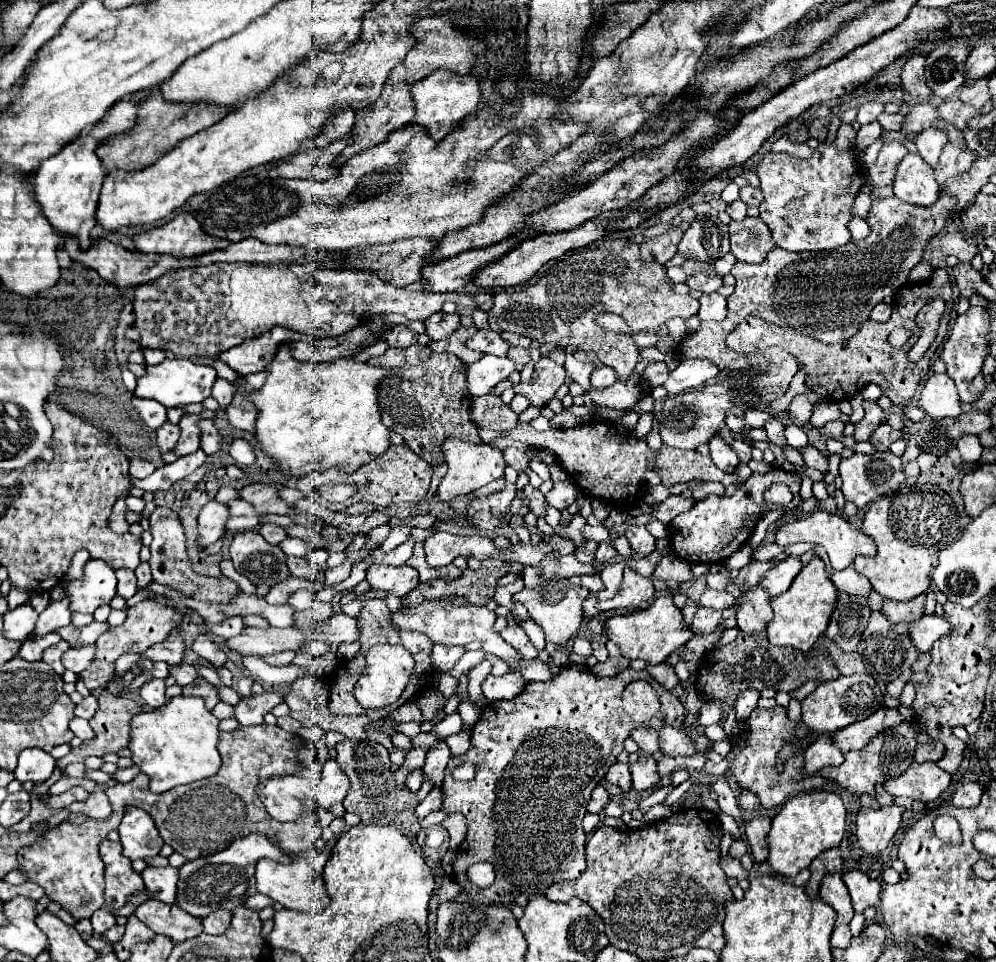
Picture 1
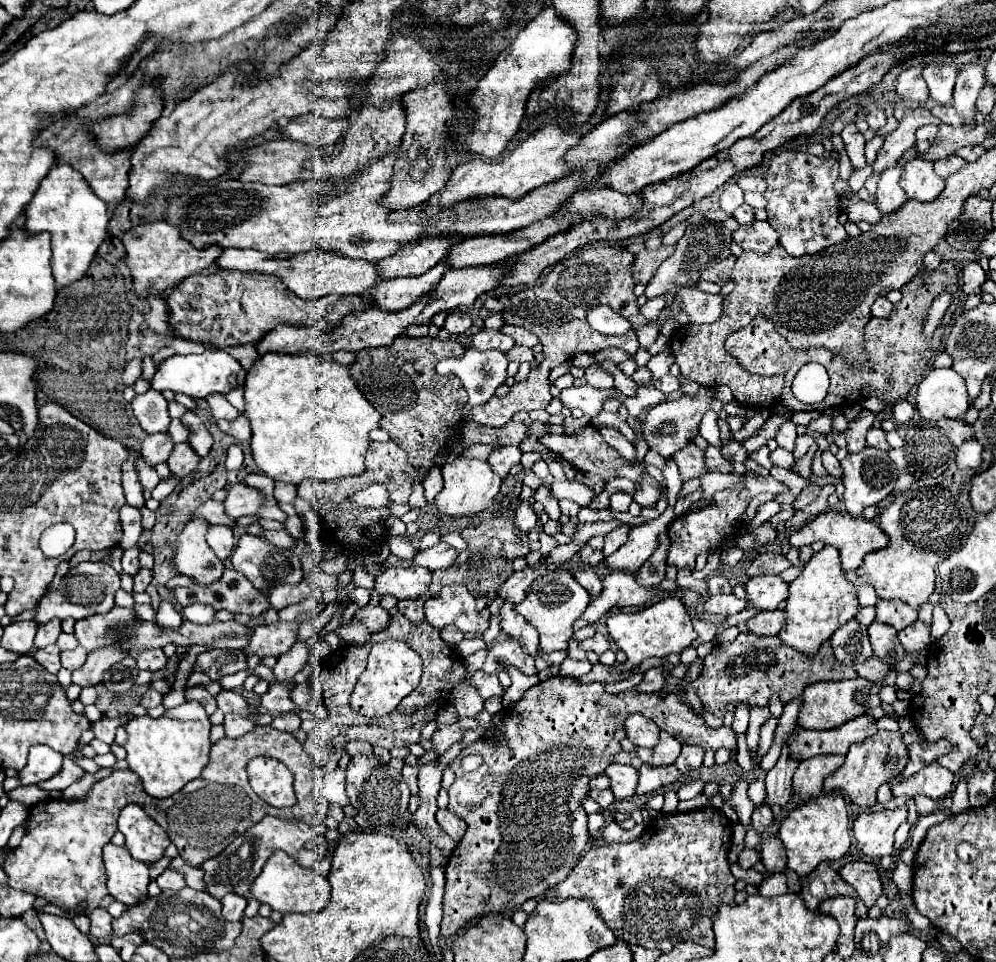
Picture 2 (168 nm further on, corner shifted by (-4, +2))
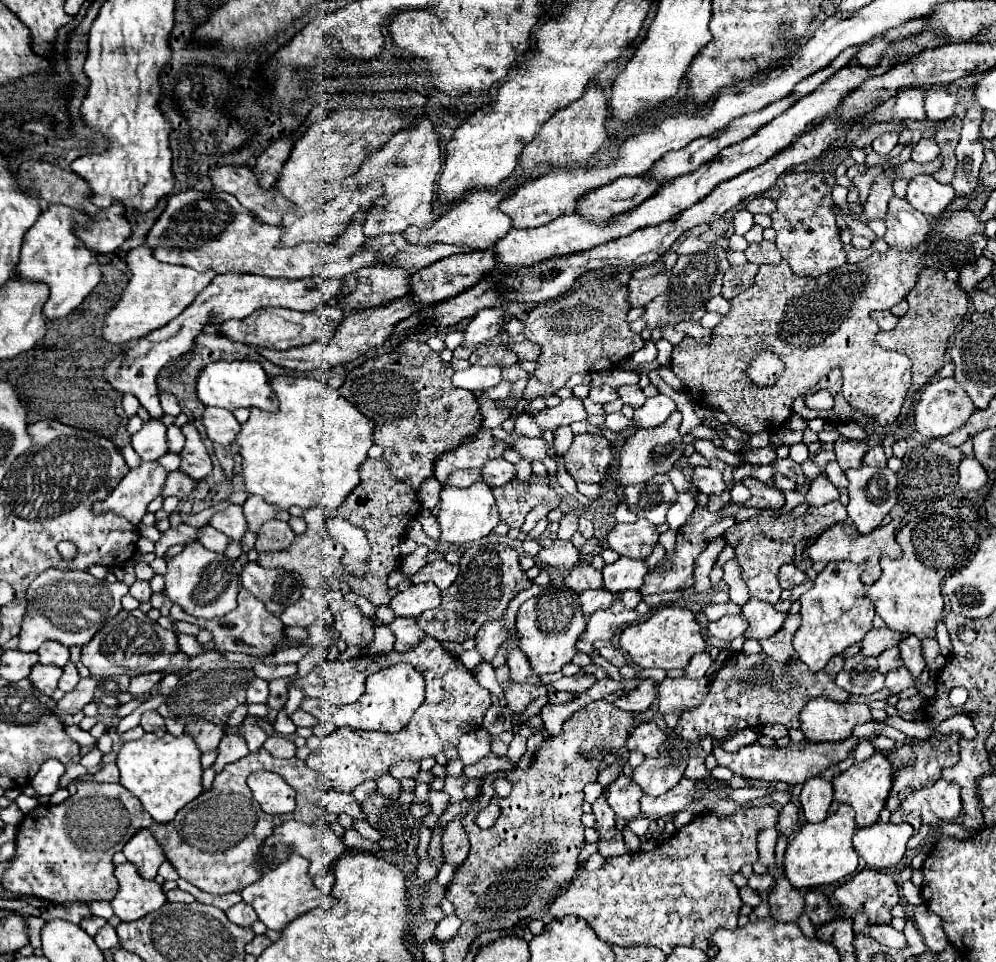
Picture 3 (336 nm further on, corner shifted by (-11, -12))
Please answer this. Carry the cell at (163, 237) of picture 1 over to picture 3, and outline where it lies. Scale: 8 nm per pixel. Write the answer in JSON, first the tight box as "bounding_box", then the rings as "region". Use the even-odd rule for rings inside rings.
{"bounding_box":[104,245,216,345],"region":[[[140,245],[132,251],[128,251],[126,263],[132,273],[132,279],[130,279],[128,287],[124,289],[122,299],[108,313],[106,323],[104,323],[104,339],[108,339],[110,343],[118,343],[118,345],[128,343],[130,339],[140,339],[140,337],[152,333],[154,329],[170,323],[216,277],[216,271],[198,273],[198,271],[192,271],[190,267],[160,263],[154,257],[152,247],[146,247],[146,245]]]}

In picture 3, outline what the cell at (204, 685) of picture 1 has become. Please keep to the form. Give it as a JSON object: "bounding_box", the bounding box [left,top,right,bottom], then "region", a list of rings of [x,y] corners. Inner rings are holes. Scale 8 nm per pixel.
{"bounding_box":[186,717,226,753],"region":[[[188,717],[186,719],[186,731],[194,733],[200,751],[208,753],[208,751],[218,747],[222,735],[226,733],[226,727],[224,725],[216,725],[212,721],[206,721],[206,719],[192,719],[192,717]]]}

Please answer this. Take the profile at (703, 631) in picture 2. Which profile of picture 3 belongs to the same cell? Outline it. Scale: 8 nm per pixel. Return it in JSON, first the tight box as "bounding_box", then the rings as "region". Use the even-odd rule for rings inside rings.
{"bounding_box":[684,651,712,679],"region":[[[708,651],[698,653],[698,655],[692,657],[690,665],[684,669],[684,671],[686,671],[686,677],[690,677],[690,679],[700,679],[700,677],[706,675],[706,671],[708,671],[710,665],[712,665],[712,657],[710,657],[710,653],[708,653]]]}

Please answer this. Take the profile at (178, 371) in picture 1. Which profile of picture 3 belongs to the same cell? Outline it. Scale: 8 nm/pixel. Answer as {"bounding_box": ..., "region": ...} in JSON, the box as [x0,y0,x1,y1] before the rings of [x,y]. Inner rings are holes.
{"bounding_box":[196,361,278,411],"region":[[[216,361],[208,363],[196,379],[196,397],[208,407],[222,407],[234,411],[238,407],[260,407],[264,411],[276,411],[278,401],[270,389],[268,375],[256,361]]]}

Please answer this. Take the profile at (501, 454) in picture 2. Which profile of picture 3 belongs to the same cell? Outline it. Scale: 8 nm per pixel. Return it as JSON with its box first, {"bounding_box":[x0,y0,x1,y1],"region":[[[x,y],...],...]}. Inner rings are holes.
{"bounding_box":[482,459,516,487],"region":[[[494,459],[492,463],[486,463],[482,467],[482,479],[490,485],[490,487],[498,487],[498,485],[506,485],[516,477],[516,469],[512,463],[508,463],[506,459]]]}

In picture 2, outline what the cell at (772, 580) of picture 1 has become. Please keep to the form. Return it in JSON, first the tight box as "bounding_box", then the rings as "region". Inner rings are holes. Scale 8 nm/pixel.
{"bounding_box":[745,575,789,611],"region":[[[779,575],[753,577],[753,579],[749,579],[745,583],[747,601],[757,611],[773,611],[773,609],[777,609],[779,603],[787,599],[787,589],[789,589],[789,585],[785,581],[781,581]]]}

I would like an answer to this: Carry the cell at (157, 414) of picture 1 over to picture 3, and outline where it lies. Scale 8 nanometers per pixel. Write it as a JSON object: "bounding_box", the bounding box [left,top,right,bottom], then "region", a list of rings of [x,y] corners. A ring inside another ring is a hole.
{"bounding_box":[132,417,168,461],"region":[[[162,417],[148,419],[138,433],[132,435],[132,447],[142,457],[142,461],[156,461],[168,451],[166,425]]]}

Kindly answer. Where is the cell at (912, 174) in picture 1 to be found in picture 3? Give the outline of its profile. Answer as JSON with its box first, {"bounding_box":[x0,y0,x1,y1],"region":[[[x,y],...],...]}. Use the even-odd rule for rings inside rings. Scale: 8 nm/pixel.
{"bounding_box":[906,173,956,217],"region":[[[924,173],[910,181],[906,193],[908,203],[928,217],[940,217],[954,197],[956,193],[950,185],[942,185],[932,175]]]}

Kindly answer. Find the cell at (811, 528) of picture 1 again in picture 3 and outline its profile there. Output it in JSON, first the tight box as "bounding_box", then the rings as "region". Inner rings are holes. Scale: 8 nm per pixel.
{"bounding_box":[808,517,902,585],"region":[[[893,517],[892,521],[886,525],[886,527],[878,527],[878,529],[874,529],[874,531],[868,533],[868,535],[858,533],[852,523],[836,523],[836,525],[828,527],[828,529],[808,547],[808,557],[810,557],[812,561],[824,561],[824,563],[848,559],[848,561],[852,561],[852,563],[856,563],[856,565],[864,565],[864,571],[862,571],[862,577],[860,577],[860,579],[862,579],[864,585],[872,585],[872,583],[880,577],[880,565],[878,565],[880,557],[882,557],[882,555],[888,555],[888,557],[892,557],[892,559],[900,559],[900,555],[902,555],[902,549],[900,549],[900,545],[898,545],[896,539],[894,539],[894,531],[899,528],[900,522],[898,517]]]}

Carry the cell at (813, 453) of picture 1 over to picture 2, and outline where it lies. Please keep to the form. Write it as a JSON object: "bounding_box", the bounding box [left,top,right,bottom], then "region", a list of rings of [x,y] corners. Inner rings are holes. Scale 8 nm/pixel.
{"bounding_box":[821,451,843,477],"region":[[[823,451],[823,455],[821,455],[821,459],[823,459],[823,467],[827,469],[827,473],[829,473],[831,477],[841,477],[841,473],[843,473],[843,469],[841,469],[841,465],[839,465],[839,461],[835,459],[835,455],[833,455],[831,451]]]}

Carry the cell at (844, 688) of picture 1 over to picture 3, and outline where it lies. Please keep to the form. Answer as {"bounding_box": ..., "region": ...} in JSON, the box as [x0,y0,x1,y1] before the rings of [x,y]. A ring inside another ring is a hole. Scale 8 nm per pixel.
{"bounding_box":[800,697,870,741],"region":[[[816,697],[800,713],[800,731],[808,741],[844,741],[856,725],[870,719],[866,703],[838,703]]]}

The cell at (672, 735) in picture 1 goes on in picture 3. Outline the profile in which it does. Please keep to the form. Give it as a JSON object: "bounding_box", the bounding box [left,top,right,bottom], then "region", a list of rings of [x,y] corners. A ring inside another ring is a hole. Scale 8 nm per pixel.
{"bounding_box":[634,739,688,797],"region":[[[668,739],[660,745],[658,759],[646,759],[634,769],[634,783],[642,787],[644,793],[658,797],[670,791],[682,777],[688,765],[688,749],[680,739]]]}

